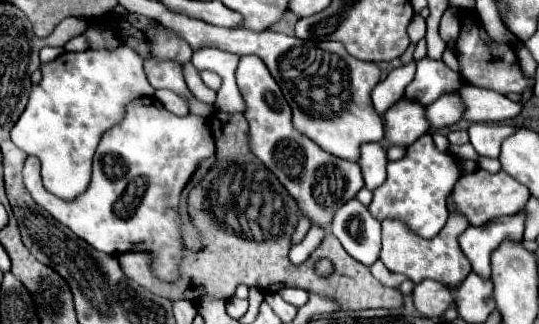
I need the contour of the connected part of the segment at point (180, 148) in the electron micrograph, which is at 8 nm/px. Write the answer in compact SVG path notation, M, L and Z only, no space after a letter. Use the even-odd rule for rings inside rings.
M140 97L126 107L124 119L102 135L94 155L92 181L82 195L74 201L64 201L46 191L36 157L26 159L24 185L38 207L46 209L94 249L110 255L126 251L152 253L154 273L164 281L176 281L180 253L184 249L178 231L178 197L196 165L212 155L214 139L204 117L178 117L166 111L156 97ZM134 183L152 183L154 187L130 187Z

